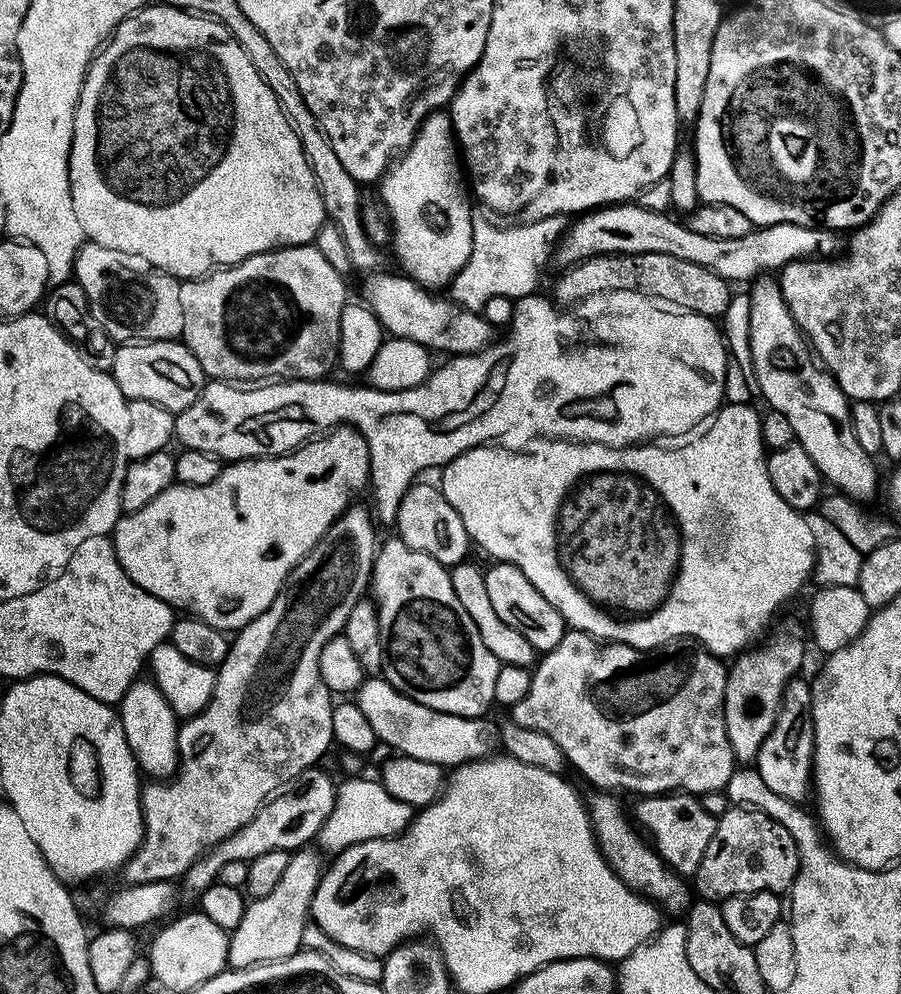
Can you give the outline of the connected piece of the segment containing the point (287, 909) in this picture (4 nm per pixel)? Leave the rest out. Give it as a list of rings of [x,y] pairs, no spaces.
[[[305,846],[289,855],[286,871],[278,881],[278,886],[274,886],[270,894],[249,899],[245,903],[242,922],[238,922],[228,938],[229,969],[272,964],[301,951],[302,932],[308,925],[313,895],[323,872],[324,862],[311,847]]]

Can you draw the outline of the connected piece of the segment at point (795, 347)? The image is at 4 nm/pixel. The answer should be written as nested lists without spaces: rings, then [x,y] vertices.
[[[764,274],[751,285],[751,288],[752,292],[749,291],[747,297],[750,302],[750,358],[756,375],[755,387],[760,387],[765,405],[778,410],[778,414],[782,414],[790,421],[790,426],[794,426],[795,443],[800,444],[802,450],[806,450],[806,454],[810,454],[814,466],[818,466],[821,477],[827,483],[829,480],[833,484],[831,486],[833,489],[839,490],[852,500],[865,502],[864,500],[870,499],[875,494],[876,487],[880,484],[880,476],[876,473],[875,462],[872,461],[875,459],[866,450],[862,450],[858,438],[854,438],[852,410],[848,397],[836,385],[836,379],[828,375],[827,371],[814,359],[814,353],[808,341],[805,340],[800,327],[794,322],[782,298],[779,283],[771,275]]]

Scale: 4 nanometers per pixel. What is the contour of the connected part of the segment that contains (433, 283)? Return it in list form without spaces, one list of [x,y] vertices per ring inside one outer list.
[[[447,111],[431,112],[420,126],[414,142],[384,173],[379,181],[380,200],[392,219],[392,228],[396,237],[392,244],[396,247],[396,256],[405,273],[416,283],[429,290],[440,290],[443,284],[460,276],[460,267],[470,258],[472,253],[472,204],[470,188],[462,171],[462,160],[458,155],[458,141],[452,126],[451,115]]]

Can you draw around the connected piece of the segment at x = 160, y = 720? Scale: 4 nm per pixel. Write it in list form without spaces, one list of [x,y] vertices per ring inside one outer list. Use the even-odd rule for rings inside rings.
[[[137,678],[126,690],[126,694],[118,705],[122,730],[126,734],[126,742],[136,759],[136,766],[141,773],[152,778],[168,778],[177,771],[180,762],[178,750],[178,717],[170,702],[158,690],[158,686],[150,678]]]

